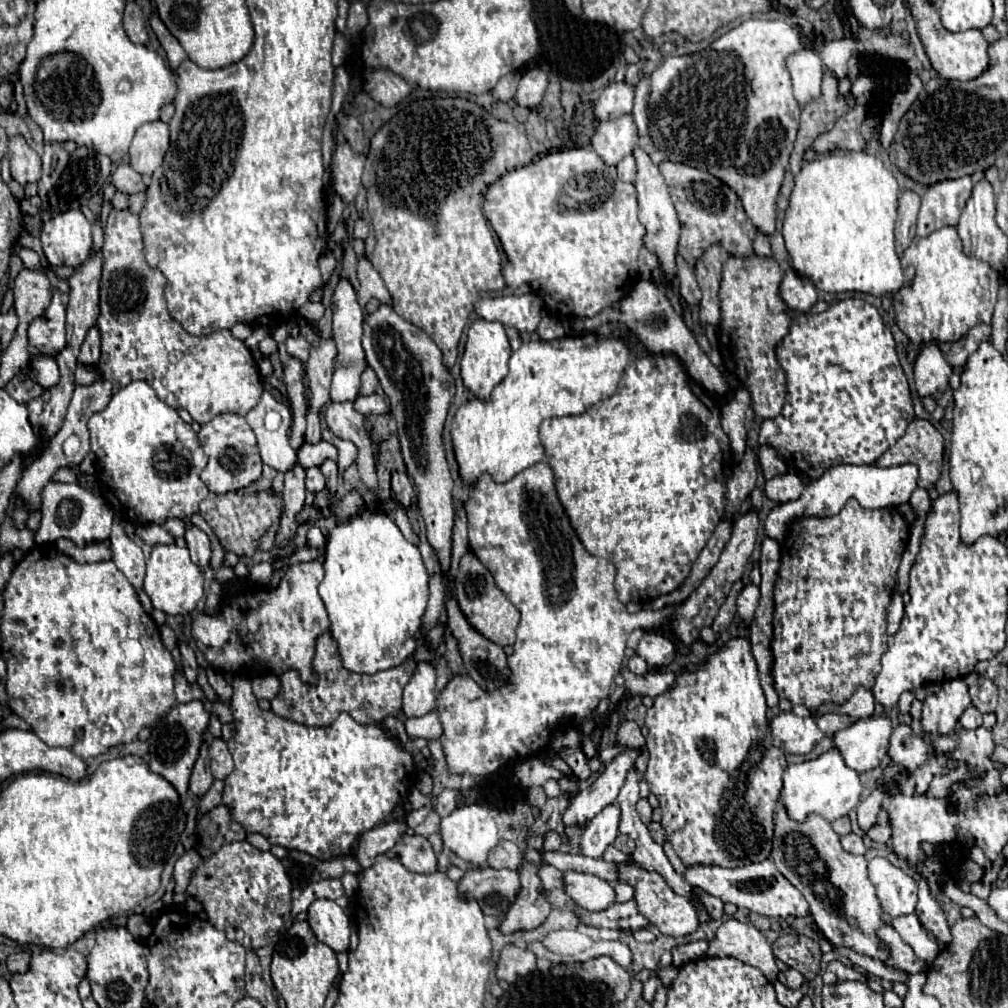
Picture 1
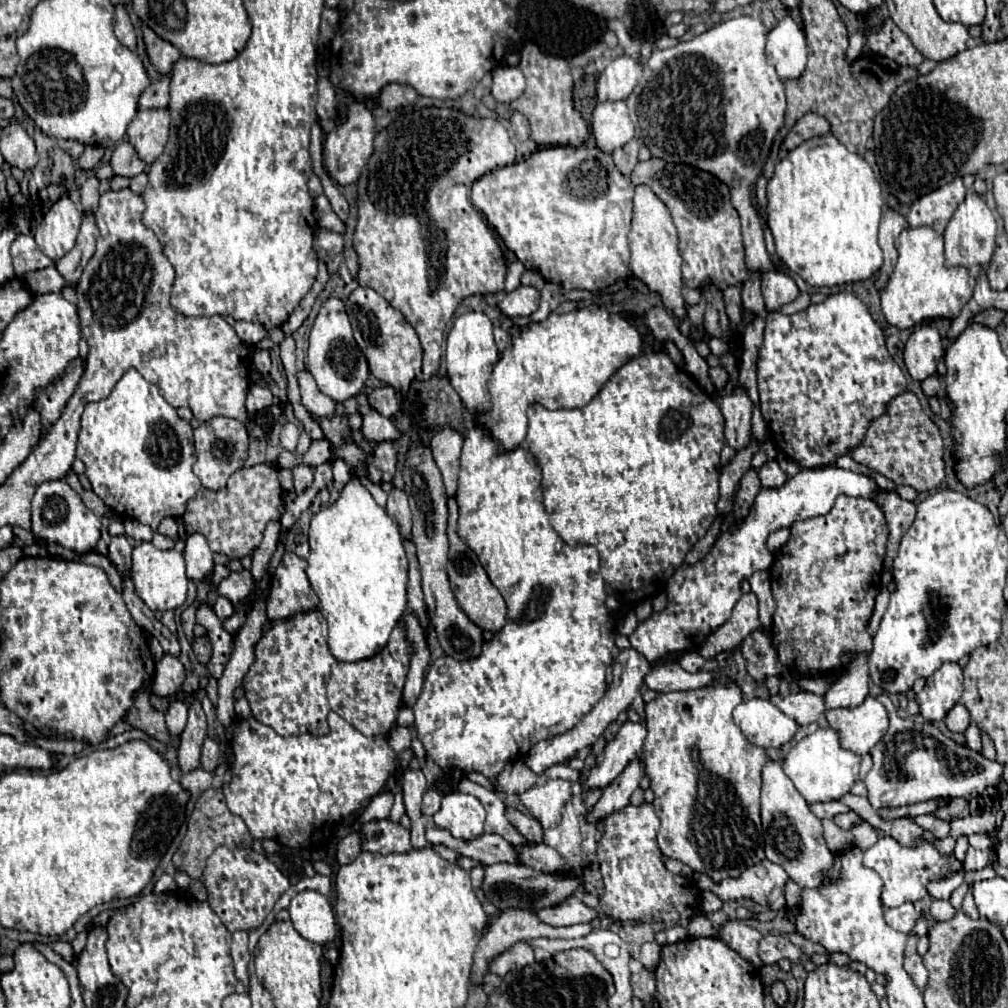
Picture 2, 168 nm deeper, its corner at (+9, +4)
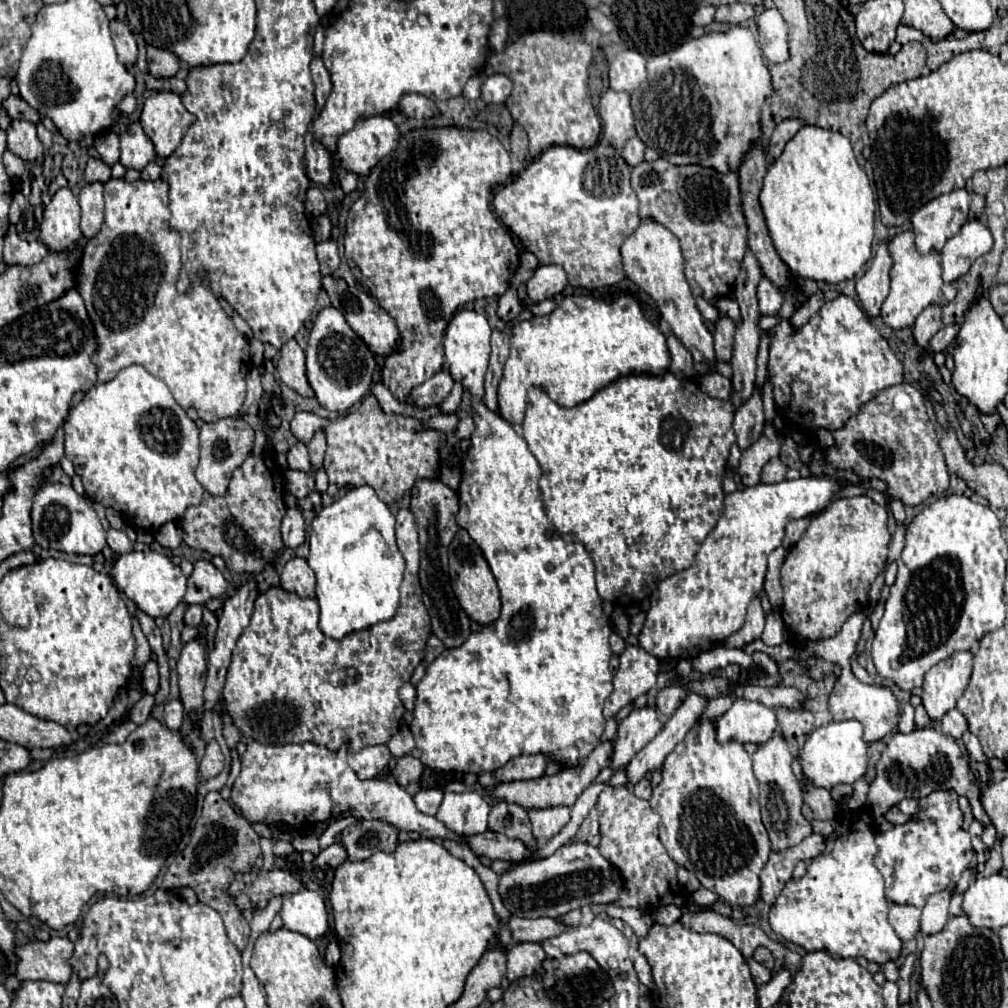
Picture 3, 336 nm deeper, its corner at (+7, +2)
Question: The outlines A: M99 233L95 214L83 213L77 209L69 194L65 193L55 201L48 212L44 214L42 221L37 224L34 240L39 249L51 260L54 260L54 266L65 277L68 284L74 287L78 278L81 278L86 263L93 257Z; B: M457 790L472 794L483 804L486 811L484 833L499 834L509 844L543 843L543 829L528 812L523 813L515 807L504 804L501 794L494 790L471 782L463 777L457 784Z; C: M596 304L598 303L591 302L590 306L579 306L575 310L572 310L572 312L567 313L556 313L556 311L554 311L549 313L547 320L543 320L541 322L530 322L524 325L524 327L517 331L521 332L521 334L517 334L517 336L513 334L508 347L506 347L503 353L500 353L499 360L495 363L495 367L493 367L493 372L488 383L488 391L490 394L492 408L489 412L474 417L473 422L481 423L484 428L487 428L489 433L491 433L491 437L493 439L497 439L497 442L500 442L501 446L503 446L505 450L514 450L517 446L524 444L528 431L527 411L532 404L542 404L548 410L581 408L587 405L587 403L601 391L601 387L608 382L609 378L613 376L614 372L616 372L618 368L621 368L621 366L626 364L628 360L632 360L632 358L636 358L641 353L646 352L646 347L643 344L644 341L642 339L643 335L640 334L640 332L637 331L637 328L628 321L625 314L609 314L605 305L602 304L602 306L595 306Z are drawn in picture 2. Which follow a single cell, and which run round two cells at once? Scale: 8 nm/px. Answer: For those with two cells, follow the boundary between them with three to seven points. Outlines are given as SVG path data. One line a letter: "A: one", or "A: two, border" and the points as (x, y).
A: two, border (84, 213), (74, 244), (67, 253), (55, 262)
B: two, border (505, 804), (504, 815), (506, 819), (528, 841)
C: one

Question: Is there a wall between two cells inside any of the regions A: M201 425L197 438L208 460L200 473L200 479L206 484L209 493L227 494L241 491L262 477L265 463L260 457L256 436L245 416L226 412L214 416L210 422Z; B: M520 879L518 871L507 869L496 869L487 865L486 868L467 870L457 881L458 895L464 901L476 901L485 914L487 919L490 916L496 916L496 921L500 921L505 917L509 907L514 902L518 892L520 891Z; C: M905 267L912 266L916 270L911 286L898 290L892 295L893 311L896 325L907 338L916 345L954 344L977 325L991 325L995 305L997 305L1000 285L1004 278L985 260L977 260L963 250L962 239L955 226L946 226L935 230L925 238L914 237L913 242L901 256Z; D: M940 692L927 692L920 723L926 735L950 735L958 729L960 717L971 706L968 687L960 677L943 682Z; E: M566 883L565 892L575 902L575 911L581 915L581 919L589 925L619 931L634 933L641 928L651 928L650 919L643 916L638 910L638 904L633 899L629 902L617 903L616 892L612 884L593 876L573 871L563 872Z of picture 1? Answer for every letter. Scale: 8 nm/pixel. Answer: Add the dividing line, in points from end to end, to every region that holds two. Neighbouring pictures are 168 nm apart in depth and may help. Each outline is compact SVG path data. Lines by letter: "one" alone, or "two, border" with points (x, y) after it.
A: one
B: one
C: one
D: one
E: two, border (616, 903), (598, 911), (584, 910), (576, 906)

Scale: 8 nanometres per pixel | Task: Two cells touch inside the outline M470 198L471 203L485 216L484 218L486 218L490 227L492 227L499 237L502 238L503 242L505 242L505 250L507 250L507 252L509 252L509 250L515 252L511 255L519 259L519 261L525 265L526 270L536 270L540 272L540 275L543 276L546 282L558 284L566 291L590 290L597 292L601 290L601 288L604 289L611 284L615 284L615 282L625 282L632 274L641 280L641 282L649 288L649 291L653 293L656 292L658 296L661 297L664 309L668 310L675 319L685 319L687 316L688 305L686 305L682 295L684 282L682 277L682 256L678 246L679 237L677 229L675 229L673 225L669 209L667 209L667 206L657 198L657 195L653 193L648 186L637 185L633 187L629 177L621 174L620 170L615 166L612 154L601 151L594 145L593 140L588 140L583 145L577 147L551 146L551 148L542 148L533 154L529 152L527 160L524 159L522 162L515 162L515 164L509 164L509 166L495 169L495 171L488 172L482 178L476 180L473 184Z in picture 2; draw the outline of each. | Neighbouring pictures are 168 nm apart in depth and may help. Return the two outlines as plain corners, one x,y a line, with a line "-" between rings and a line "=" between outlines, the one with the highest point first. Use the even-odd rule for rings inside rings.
588,140
583,145
577,147
551,146
551,148
542,148
533,154
529,152
527,160
524,159
522,162
515,162
515,164
509,164
509,166
495,169
495,171
488,172
482,178
476,180
470,194
471,203
481,211
490,227
492,227
499,237
502,238
503,242
505,242
505,250
507,250
507,252
509,252
509,250
515,252
511,255
519,259
519,261
525,265
526,270
536,270
540,272
540,275
543,276
546,282
558,284
566,291
590,290
596,292
601,290
601,288
604,289
611,284
615,284
615,282
625,282
631,275
629,267
630,249
628,235
632,226
633,197
634,187
629,177
621,174
620,170
617,169
612,154
601,151
594,145
593,140
=
645,185
634,187
633,205
632,226
628,235
631,274
641,280
649,291
656,292
661,297
664,309
675,319
685,319
688,305
682,295
682,256
678,246
678,232
673,225
669,209

